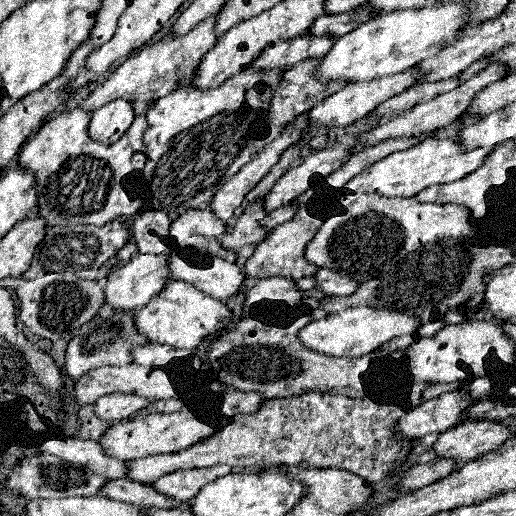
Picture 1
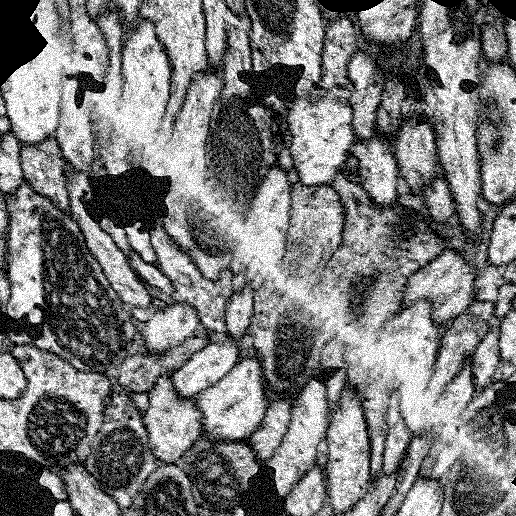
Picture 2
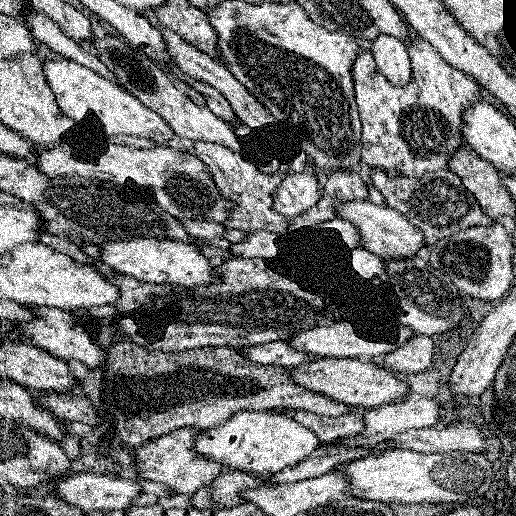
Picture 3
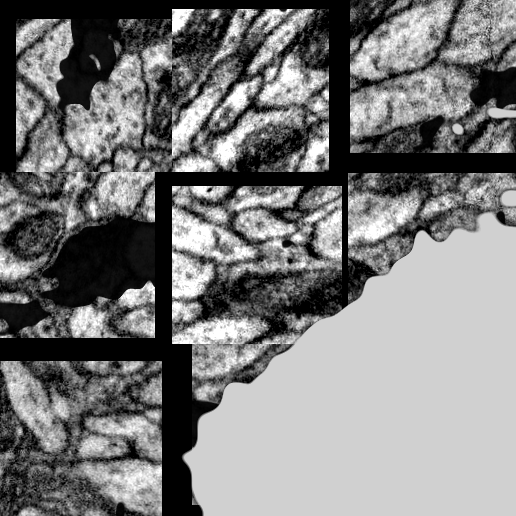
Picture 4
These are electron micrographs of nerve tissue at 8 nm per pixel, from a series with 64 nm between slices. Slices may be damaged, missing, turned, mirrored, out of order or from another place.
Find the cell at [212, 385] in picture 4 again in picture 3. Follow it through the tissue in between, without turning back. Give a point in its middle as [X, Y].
[329, 430]

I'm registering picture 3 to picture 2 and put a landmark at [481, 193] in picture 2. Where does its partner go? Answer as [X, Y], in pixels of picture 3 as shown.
[67, 452]

